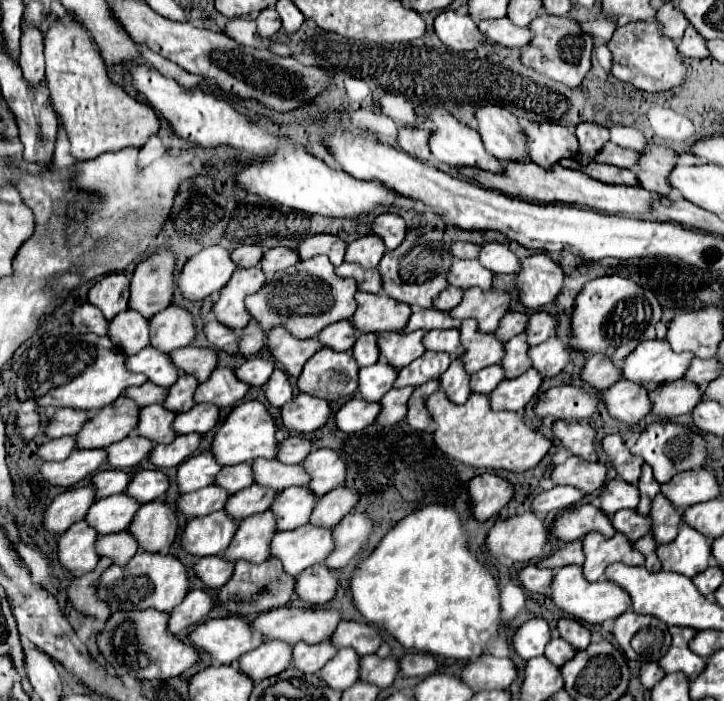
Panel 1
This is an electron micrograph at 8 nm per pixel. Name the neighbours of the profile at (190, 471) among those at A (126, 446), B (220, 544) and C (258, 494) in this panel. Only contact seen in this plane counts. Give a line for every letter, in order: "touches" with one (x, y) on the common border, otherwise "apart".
A: apart
B: apart
C: apart

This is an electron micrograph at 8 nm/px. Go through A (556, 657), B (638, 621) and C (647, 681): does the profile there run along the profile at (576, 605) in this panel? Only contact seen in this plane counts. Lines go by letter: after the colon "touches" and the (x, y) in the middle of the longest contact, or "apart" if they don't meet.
A: apart
B: touches (622, 613)
C: apart

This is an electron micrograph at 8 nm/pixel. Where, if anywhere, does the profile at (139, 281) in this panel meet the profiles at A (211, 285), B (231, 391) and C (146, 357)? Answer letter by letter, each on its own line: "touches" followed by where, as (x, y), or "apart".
A: touches (175, 281)
B: apart
C: apart

